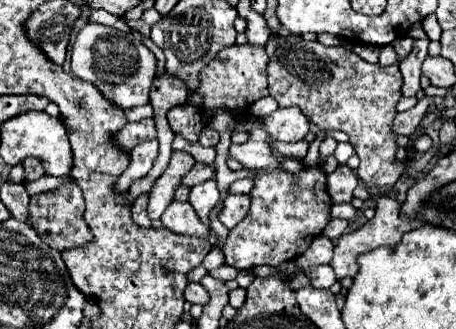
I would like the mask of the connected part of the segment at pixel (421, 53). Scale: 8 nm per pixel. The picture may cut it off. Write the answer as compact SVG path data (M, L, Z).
M415 23L415 27L411 27L411 35L415 35L415 51L411 51L411 55L399 65L399 71L403 75L403 87L401 87L403 97L415 97L415 93L421 89L419 87L421 63L427 57L427 45L429 45L429 39L421 29L421 23Z

